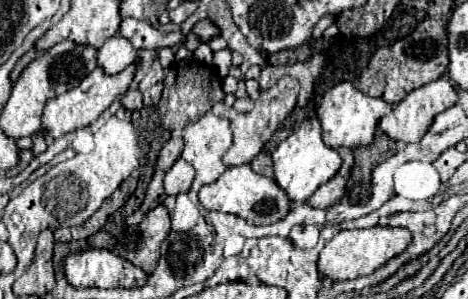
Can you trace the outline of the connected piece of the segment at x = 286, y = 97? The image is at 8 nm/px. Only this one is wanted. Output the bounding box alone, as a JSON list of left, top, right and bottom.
[223,76,299,166]

